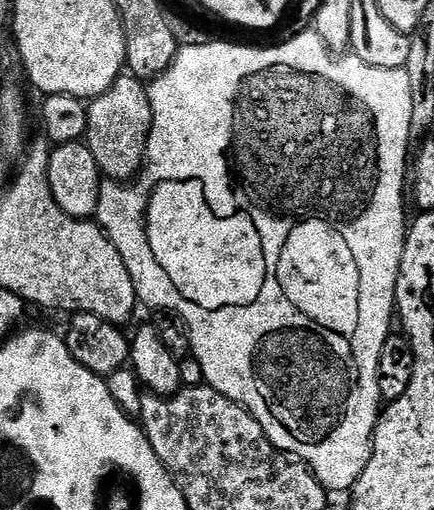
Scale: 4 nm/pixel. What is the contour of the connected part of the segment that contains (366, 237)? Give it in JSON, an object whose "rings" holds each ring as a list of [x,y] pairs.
{"rings":[[[307,28],[307,31],[305,31],[305,32],[304,32],[304,34],[299,34],[299,35],[297,35],[297,36],[296,36],[296,38],[291,38],[291,39],[289,39],[289,40],[288,40],[288,42],[283,42],[283,43],[281,43],[281,44],[280,44],[280,46],[267,46],[267,47],[265,47],[265,48],[264,48],[264,50],[258,50],[258,48],[257,48],[257,47],[255,47],[255,46],[234,46],[234,44],[233,44],[233,43],[231,43],[231,42],[215,42],[215,40],[209,40],[209,41],[208,41],[208,42],[207,42],[207,43],[206,43],[206,44],[205,44],[205,45],[204,45],[204,46],[184,46],[184,47],[182,47],[182,49],[180,49],[180,52],[179,52],[179,55],[177,55],[177,57],[175,57],[175,59],[174,59],[174,60],[173,60],[173,64],[172,64],[172,65],[171,65],[171,67],[169,67],[169,69],[167,69],[167,71],[165,71],[165,72],[164,72],[164,73],[163,73],[163,74],[162,74],[162,75],[161,75],[161,77],[160,77],[160,78],[156,78],[156,79],[154,79],[154,81],[152,81],[152,82],[151,82],[151,83],[150,83],[150,85],[148,85],[148,86],[147,86],[147,95],[148,95],[148,96],[149,96],[149,104],[150,104],[150,105],[151,105],[151,131],[150,131],[150,132],[149,132],[149,136],[148,136],[148,137],[147,137],[147,152],[146,152],[146,155],[145,155],[145,157],[144,157],[144,160],[143,160],[143,169],[142,169],[142,170],[140,170],[140,171],[139,171],[139,173],[138,173],[138,175],[137,175],[137,177],[136,177],[136,178],[135,178],[135,179],[134,179],[134,181],[132,181],[132,182],[131,182],[131,183],[130,183],[130,184],[120,184],[120,183],[118,183],[118,182],[112,182],[112,181],[110,181],[110,180],[107,180],[107,181],[104,181],[104,182],[103,182],[103,183],[102,183],[102,185],[100,185],[100,187],[99,187],[99,208],[98,208],[98,211],[97,211],[97,222],[98,222],[98,225],[99,225],[99,226],[100,226],[100,227],[102,227],[102,229],[103,229],[103,230],[104,230],[104,231],[105,231],[105,233],[106,233],[106,235],[107,235],[107,237],[108,237],[108,238],[110,238],[110,240],[111,240],[111,243],[113,243],[113,245],[114,245],[114,246],[115,246],[115,247],[116,247],[116,248],[117,248],[117,252],[121,252],[121,260],[125,260],[125,268],[129,268],[129,276],[130,276],[130,277],[131,277],[131,279],[132,279],[132,280],[133,280],[133,284],[134,284],[134,285],[135,285],[135,297],[136,297],[136,299],[138,299],[138,301],[139,301],[139,302],[140,302],[140,303],[142,303],[142,305],[143,305],[143,302],[144,302],[144,304],[145,304],[145,305],[147,305],[147,306],[156,306],[156,308],[157,308],[157,309],[156,309],[156,311],[159,311],[159,312],[170,312],[170,313],[173,313],[173,314],[176,314],[176,316],[177,316],[177,317],[179,317],[179,318],[183,318],[183,319],[184,319],[184,320],[185,320],[185,324],[186,324],[186,325],[187,325],[187,330],[188,330],[188,331],[189,331],[189,332],[190,332],[190,334],[191,334],[191,354],[192,354],[192,355],[193,355],[193,357],[194,357],[194,358],[195,358],[195,359],[196,359],[196,360],[197,360],[197,364],[201,364],[201,372],[202,372],[202,373],[203,373],[203,381],[204,381],[204,383],[206,383],[206,385],[209,385],[209,386],[212,386],[212,388],[213,388],[213,389],[215,389],[215,390],[216,390],[216,391],[217,391],[217,392],[221,392],[221,393],[222,393],[222,394],[224,394],[224,396],[225,396],[225,397],[226,397],[226,398],[228,398],[228,399],[229,399],[229,400],[233,400],[233,401],[234,401],[234,402],[236,402],[236,404],[237,404],[237,405],[238,405],[238,406],[243,406],[243,407],[245,407],[245,409],[246,409],[246,410],[248,410],[248,411],[249,411],[249,412],[250,412],[250,413],[251,413],[251,415],[253,415],[253,416],[254,416],[254,417],[255,417],[255,419],[256,419],[256,420],[257,420],[257,424],[261,424],[261,428],[262,428],[262,429],[263,429],[263,431],[264,431],[264,432],[265,432],[265,436],[269,436],[269,440],[270,440],[270,441],[271,441],[271,443],[272,443],[272,444],[273,444],[273,445],[275,445],[275,447],[277,447],[277,449],[279,449],[279,450],[284,450],[284,451],[285,451],[285,452],[286,452],[286,454],[289,454],[289,455],[291,455],[291,457],[293,457],[293,458],[297,458],[297,459],[299,459],[299,461],[300,461],[300,462],[305,462],[305,463],[307,463],[307,465],[308,465],[308,466],[310,466],[310,467],[311,467],[311,471],[313,471],[313,473],[315,473],[315,475],[316,475],[316,476],[317,476],[317,480],[318,480],[318,481],[319,481],[319,483],[321,483],[321,484],[322,484],[322,485],[323,485],[323,486],[324,486],[324,487],[325,487],[325,488],[326,488],[326,489],[327,489],[327,491],[328,491],[328,492],[335,492],[335,490],[343,490],[343,492],[347,492],[347,491],[350,491],[350,489],[351,489],[351,487],[352,487],[352,486],[354,486],[354,485],[355,485],[355,482],[356,482],[356,480],[357,480],[357,479],[359,479],[359,477],[360,477],[360,476],[361,476],[361,472],[365,472],[365,464],[369,464],[369,460],[370,460],[370,459],[371,459],[371,443],[372,443],[372,441],[373,441],[373,439],[374,439],[374,437],[375,437],[375,427],[376,427],[376,426],[378,426],[378,425],[379,425],[379,415],[380,415],[380,413],[381,413],[381,399],[380,399],[380,397],[379,397],[379,361],[380,361],[380,360],[381,360],[381,348],[385,348],[385,340],[386,340],[386,339],[387,339],[387,337],[389,337],[389,336],[390,336],[390,334],[391,334],[391,333],[392,333],[392,332],[393,332],[393,326],[391,326],[391,318],[392,318],[392,322],[393,322],[393,315],[394,315],[394,314],[395,314],[395,313],[396,313],[396,310],[397,310],[397,307],[396,307],[396,305],[395,305],[395,285],[396,285],[396,284],[397,284],[397,280],[398,280],[398,279],[399,279],[399,265],[400,265],[400,264],[401,264],[401,256],[402,256],[402,255],[403,255],[403,244],[404,244],[404,242],[406,242],[406,240],[407,240],[407,232],[408,232],[408,229],[409,229],[409,218],[406,218],[406,216],[405,216],[405,215],[403,215],[403,181],[405,181],[405,180],[406,180],[406,178],[407,178],[407,181],[408,181],[408,178],[409,178],[409,154],[408,154],[408,158],[407,158],[407,150],[409,150],[409,151],[410,151],[410,150],[411,150],[411,149],[412,149],[412,146],[413,146],[413,145],[412,145],[412,144],[411,144],[411,142],[410,142],[410,117],[411,117],[411,116],[413,116],[413,95],[412,95],[412,93],[411,93],[411,92],[410,92],[410,82],[409,82],[409,76],[408,76],[408,75],[407,75],[407,71],[406,71],[406,69],[401,69],[401,70],[390,70],[390,69],[389,69],[389,68],[373,68],[373,67],[372,67],[372,66],[370,66],[370,65],[369,65],[369,64],[365,64],[365,60],[361,60],[361,59],[360,59],[360,58],[356,58],[356,57],[354,57],[354,56],[339,56],[339,57],[336,57],[336,55],[334,55],[334,54],[332,54],[332,53],[331,53],[331,51],[330,51],[330,50],[328,50],[328,48],[327,48],[327,45],[325,45],[325,43],[323,43],[323,41],[322,41],[322,40],[321,40],[321,36],[317,36],[317,32],[316,32],[316,31],[315,31],[315,29],[314,29],[314,28]]]}

